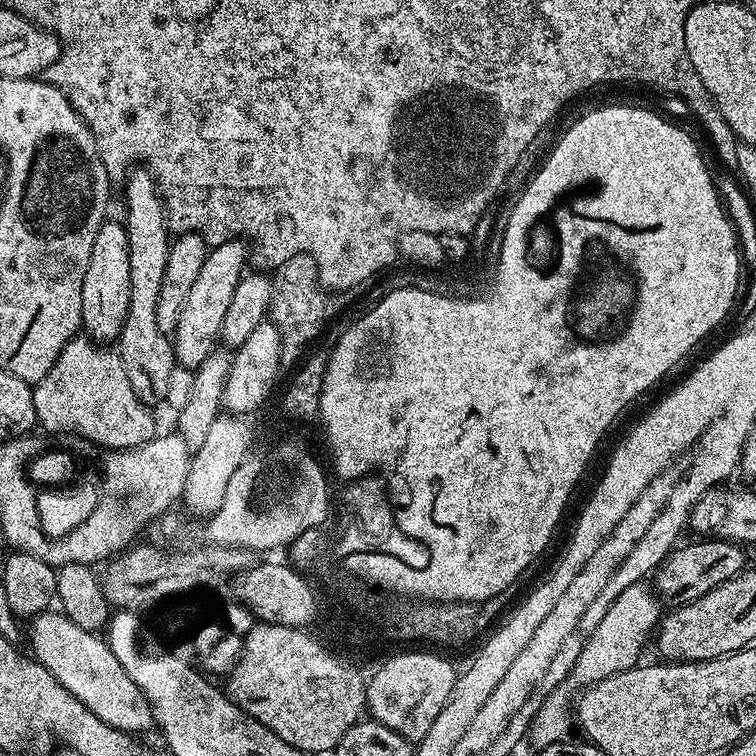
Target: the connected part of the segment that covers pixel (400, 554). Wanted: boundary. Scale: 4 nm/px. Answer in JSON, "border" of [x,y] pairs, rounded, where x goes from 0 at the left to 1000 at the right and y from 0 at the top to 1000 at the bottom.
{"border":[[[495,627],[479,630],[455,643],[452,669],[460,688],[447,712],[437,722],[437,733],[442,739],[458,741],[468,731],[503,731],[526,738],[529,743],[548,753],[562,753],[567,746],[567,728],[553,713],[545,713],[525,696],[519,667],[513,661],[512,644],[503,631]]]}

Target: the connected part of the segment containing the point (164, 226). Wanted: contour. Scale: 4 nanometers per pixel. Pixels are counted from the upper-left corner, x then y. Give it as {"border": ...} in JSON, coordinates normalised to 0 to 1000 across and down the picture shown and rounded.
{"border":[[[194,225],[171,226],[163,239],[164,275],[169,279],[167,300],[172,315],[172,402],[167,426],[159,438],[156,470],[172,500],[172,512],[189,534],[216,536],[225,509],[225,495],[235,483],[224,440],[209,437],[209,389],[214,386],[214,362],[220,362],[220,341],[225,308],[212,250]]]}

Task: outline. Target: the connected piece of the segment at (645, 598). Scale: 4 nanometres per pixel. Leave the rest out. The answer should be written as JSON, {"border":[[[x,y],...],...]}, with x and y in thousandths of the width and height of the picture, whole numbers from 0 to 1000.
{"border":[[[848,770],[828,775],[828,780],[823,780],[823,786],[812,791],[796,823],[791,823],[791,828],[770,854],[770,865],[765,865],[765,873],[757,882],[755,903],[767,905],[766,907],[788,905],[796,897],[807,897],[843,882],[841,852],[849,851],[856,841],[858,845],[876,819],[874,795],[865,787],[864,779],[854,774],[856,771]]]}

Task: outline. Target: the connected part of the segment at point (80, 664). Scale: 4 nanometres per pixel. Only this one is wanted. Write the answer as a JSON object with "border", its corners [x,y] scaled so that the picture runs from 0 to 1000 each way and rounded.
{"border":[[[79,807],[54,810],[52,815],[41,816],[40,825],[41,866],[61,881],[61,886],[66,886],[66,892],[71,892],[71,897],[77,897],[77,902],[82,902],[82,907],[93,913],[93,918],[98,918],[98,923],[103,923],[114,939],[119,939],[119,944],[135,950],[140,960],[151,960],[159,968],[181,971],[196,968],[200,963],[202,967],[204,948],[198,929],[188,913],[177,907],[172,892],[161,886],[161,876],[151,870],[151,860],[146,860],[136,840],[98,828],[98,823],[93,823],[93,817]]]}

